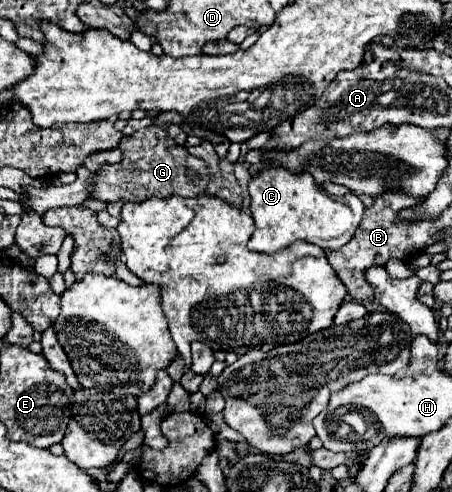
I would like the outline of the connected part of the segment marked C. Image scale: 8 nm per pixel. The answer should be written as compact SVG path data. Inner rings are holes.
M281 167L259 171L249 181L249 195L255 233L247 247L261 253L277 253L295 241L309 241L323 249L339 249L355 235L363 217L363 203L359 197L353 195L353 207L349 207L347 201L341 203L325 189L317 187L311 175L289 175L289 171Z

